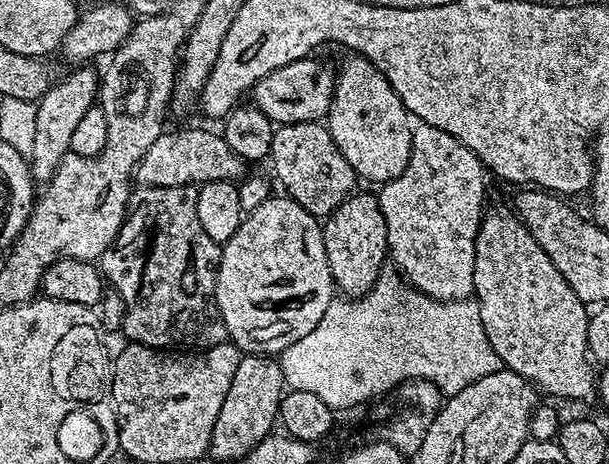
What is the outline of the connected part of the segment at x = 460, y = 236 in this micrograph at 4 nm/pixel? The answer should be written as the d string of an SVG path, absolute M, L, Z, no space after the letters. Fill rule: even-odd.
M418 122L416 126L412 128L412 133L411 153L407 157L407 169L403 169L403 173L399 173L399 177L395 177L389 183L384 184L377 195L377 204L381 206L383 221L387 225L387 241L389 242L388 258L391 260L392 266L396 267L398 272L403 276L405 282L408 283L410 287L415 288L416 291L430 295L432 299L468 299L473 295L475 241L477 240L477 228L480 226L483 214L481 201L485 197L485 179L487 180L485 166L481 164L475 152L467 149L467 145L463 145L458 139L451 137L451 133L443 133L443 129L435 129L435 125Z

